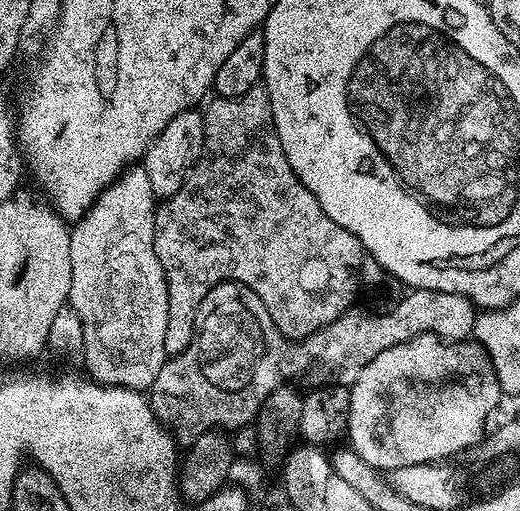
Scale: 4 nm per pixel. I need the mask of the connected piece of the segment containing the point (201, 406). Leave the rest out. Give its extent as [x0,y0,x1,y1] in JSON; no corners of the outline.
[148,281,476,441]

